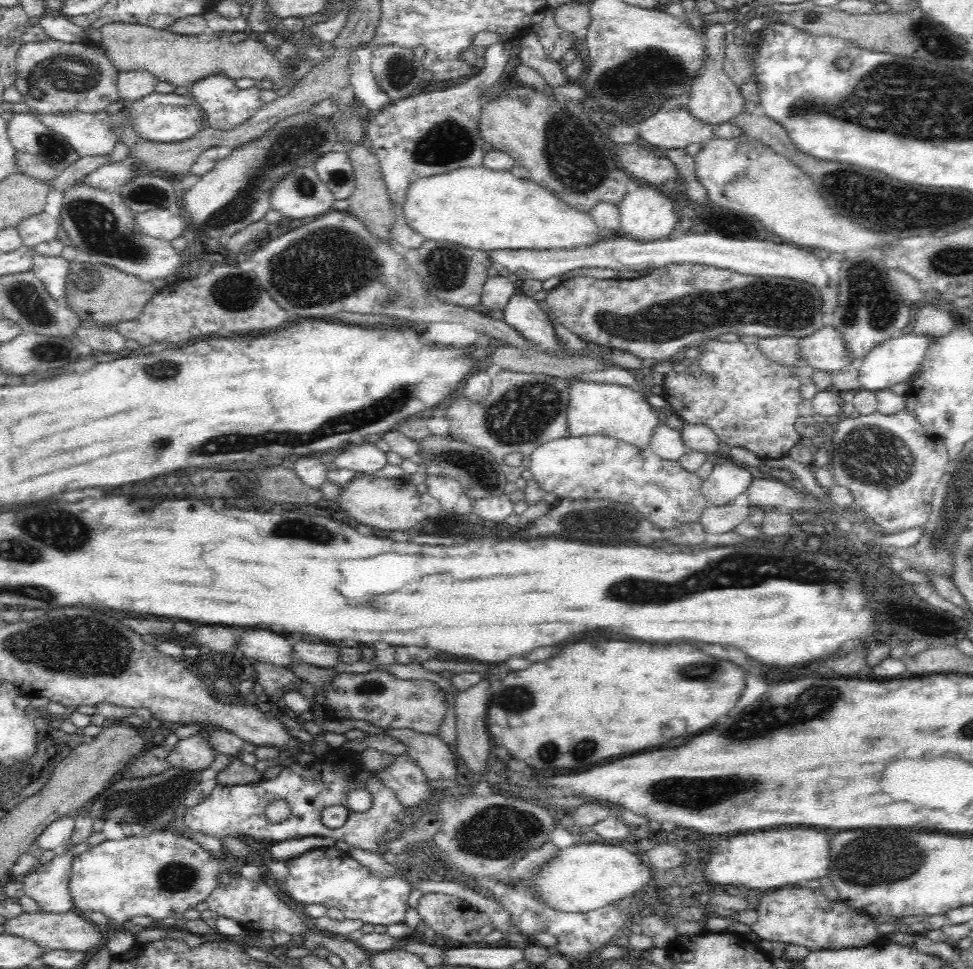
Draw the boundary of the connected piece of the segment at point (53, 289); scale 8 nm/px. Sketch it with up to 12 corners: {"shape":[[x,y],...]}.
{"shape":[[32,256],[30,271],[50,296],[63,301],[69,260]]}

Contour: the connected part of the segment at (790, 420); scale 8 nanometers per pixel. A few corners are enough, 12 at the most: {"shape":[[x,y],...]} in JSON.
{"shape":[[707,340],[670,371],[685,423],[762,458],[801,440],[800,381],[757,343]]}

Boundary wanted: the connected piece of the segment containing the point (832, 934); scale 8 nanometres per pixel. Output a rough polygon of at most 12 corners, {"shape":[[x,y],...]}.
{"shape":[[822,890],[763,894],[762,941],[810,951],[866,947],[873,918]]}

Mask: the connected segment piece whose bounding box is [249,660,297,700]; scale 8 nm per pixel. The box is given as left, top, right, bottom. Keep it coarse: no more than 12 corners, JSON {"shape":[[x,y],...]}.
{"shape":[[249,660],[270,700],[297,680],[290,668]]}

